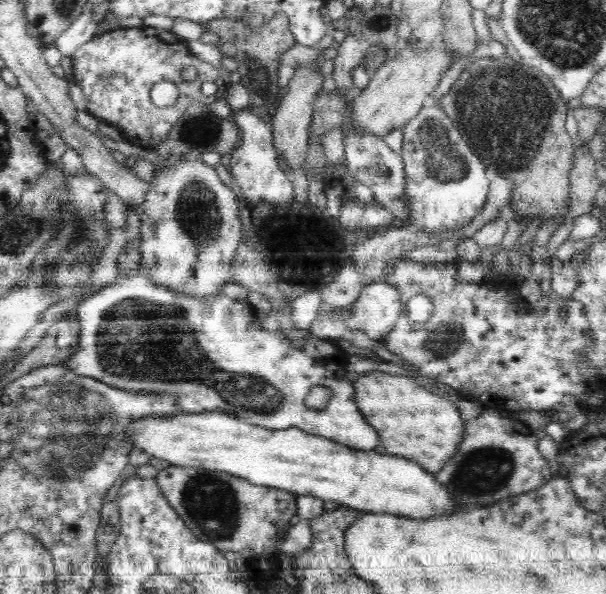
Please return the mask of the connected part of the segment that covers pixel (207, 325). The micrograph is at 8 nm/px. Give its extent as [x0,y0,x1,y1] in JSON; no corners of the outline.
[62,269,379,451]

